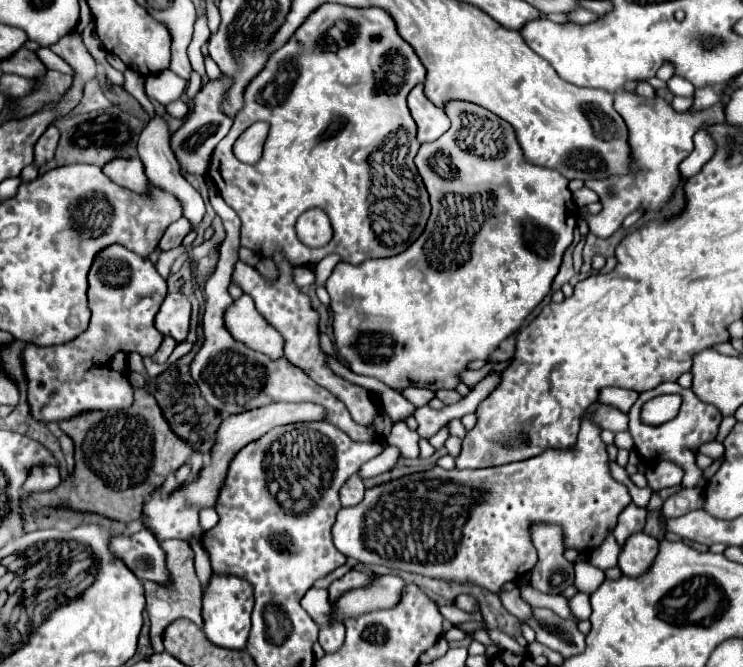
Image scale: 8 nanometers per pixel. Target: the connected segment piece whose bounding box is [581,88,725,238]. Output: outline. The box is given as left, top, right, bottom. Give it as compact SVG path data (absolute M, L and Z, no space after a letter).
M620 88L614 94L614 108L628 126L630 132L628 142L634 160L628 176L618 176L618 178L612 176L608 180L586 182L586 186L600 196L602 212L585 216L585 208L582 207L581 213L584 215L584 220L588 222L590 232L600 238L608 238L610 234L614 234L622 226L622 220L638 206L642 206L644 210L660 208L672 196L674 188L680 184L678 164L694 150L694 134L700 130L700 126L725 122L725 106L722 103L710 106L706 110L676 112L672 104L660 96L644 98L624 88Z

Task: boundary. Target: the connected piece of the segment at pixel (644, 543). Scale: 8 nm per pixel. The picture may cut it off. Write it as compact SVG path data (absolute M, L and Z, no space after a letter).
M636 532L622 546L618 566L626 576L640 576L650 568L656 554L658 554L658 540L648 536L646 532Z

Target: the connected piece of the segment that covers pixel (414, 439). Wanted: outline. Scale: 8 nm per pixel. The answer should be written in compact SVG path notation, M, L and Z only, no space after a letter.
M394 422L392 424L392 432L390 432L390 436L386 438L386 442L390 444L390 446L396 446L398 450L400 450L400 454L402 456L406 456L406 458L416 458L418 456L418 432L414 432L414 430L410 430L408 426L406 426L406 422Z

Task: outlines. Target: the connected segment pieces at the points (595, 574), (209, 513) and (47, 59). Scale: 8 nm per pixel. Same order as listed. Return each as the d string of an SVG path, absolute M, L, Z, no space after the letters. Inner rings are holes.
M588 560L576 564L576 588L590 594L604 582L604 572L590 564Z
M204 508L200 512L200 524L204 530L210 530L218 524L218 514L216 514L216 508Z
M40 48L36 54L40 54L40 60L44 60L46 68L50 68L50 70L58 70L58 72L64 72L64 74L74 76L74 70L72 70L64 60L60 60L60 56L56 56L50 48Z

